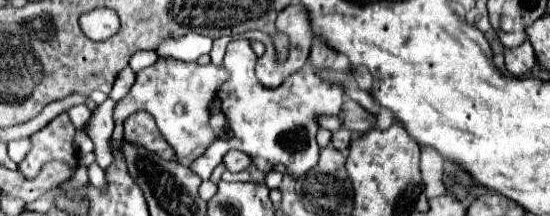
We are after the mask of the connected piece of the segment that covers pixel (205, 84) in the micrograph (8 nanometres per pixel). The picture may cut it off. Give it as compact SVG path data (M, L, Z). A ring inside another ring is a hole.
M159 57L155 65L137 73L137 81L131 87L131 93L127 93L127 97L117 103L113 141L115 143L121 141L123 121L131 113L141 111L141 109L149 111L155 117L157 127L163 133L163 137L177 151L179 163L189 167L199 155L205 153L205 149L217 137L217 133L209 127L209 105L223 81L227 81L227 71L223 67L215 67L211 63L209 65L183 63L183 61Z

